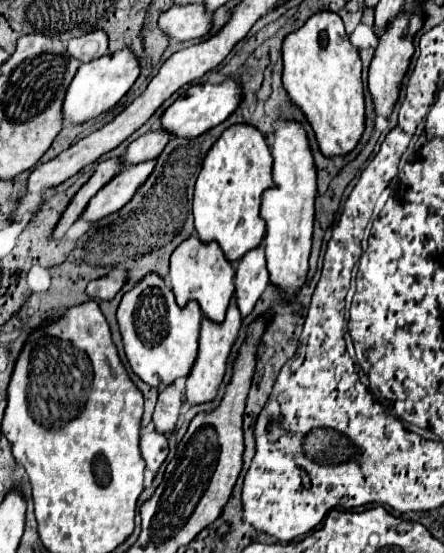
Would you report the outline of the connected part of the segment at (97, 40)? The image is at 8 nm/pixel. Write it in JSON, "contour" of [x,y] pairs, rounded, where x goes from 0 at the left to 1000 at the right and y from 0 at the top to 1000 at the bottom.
{"contour":[[[209,56],[191,67],[160,71],[151,81],[151,92],[182,114],[214,110],[241,96],[241,63],[232,56]]]}

